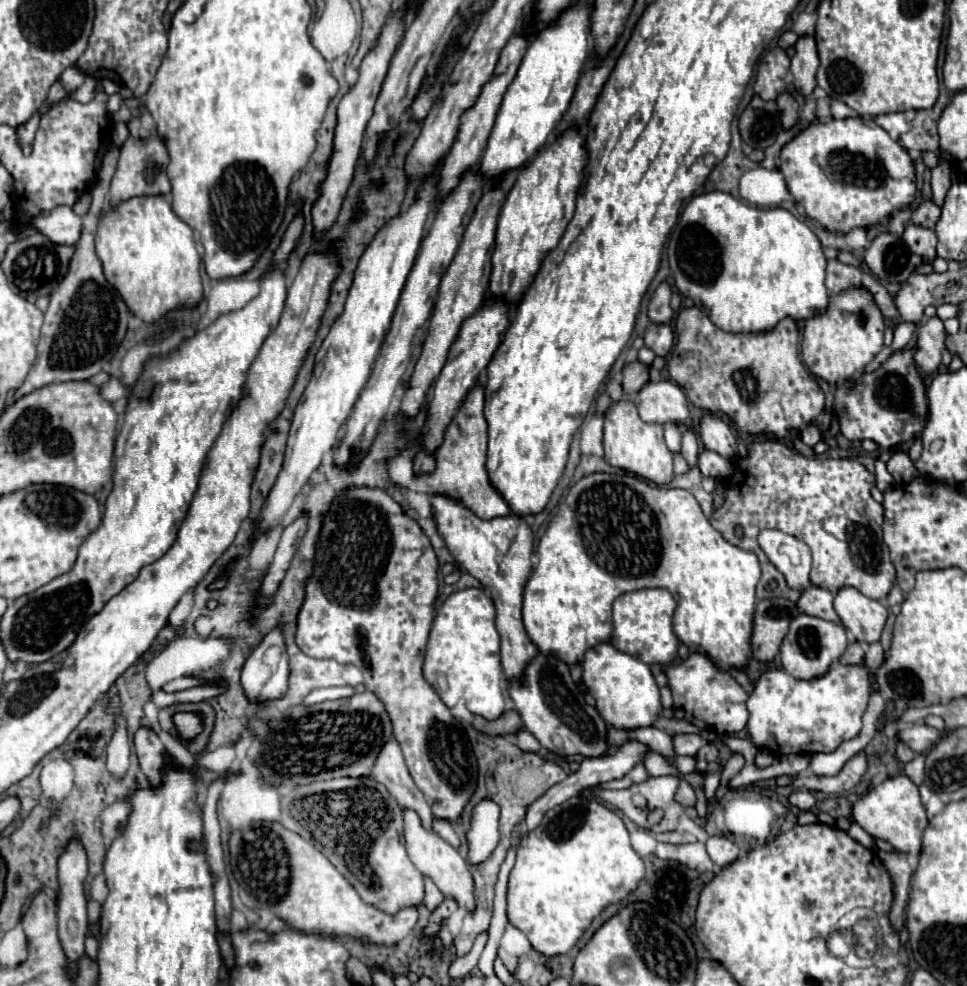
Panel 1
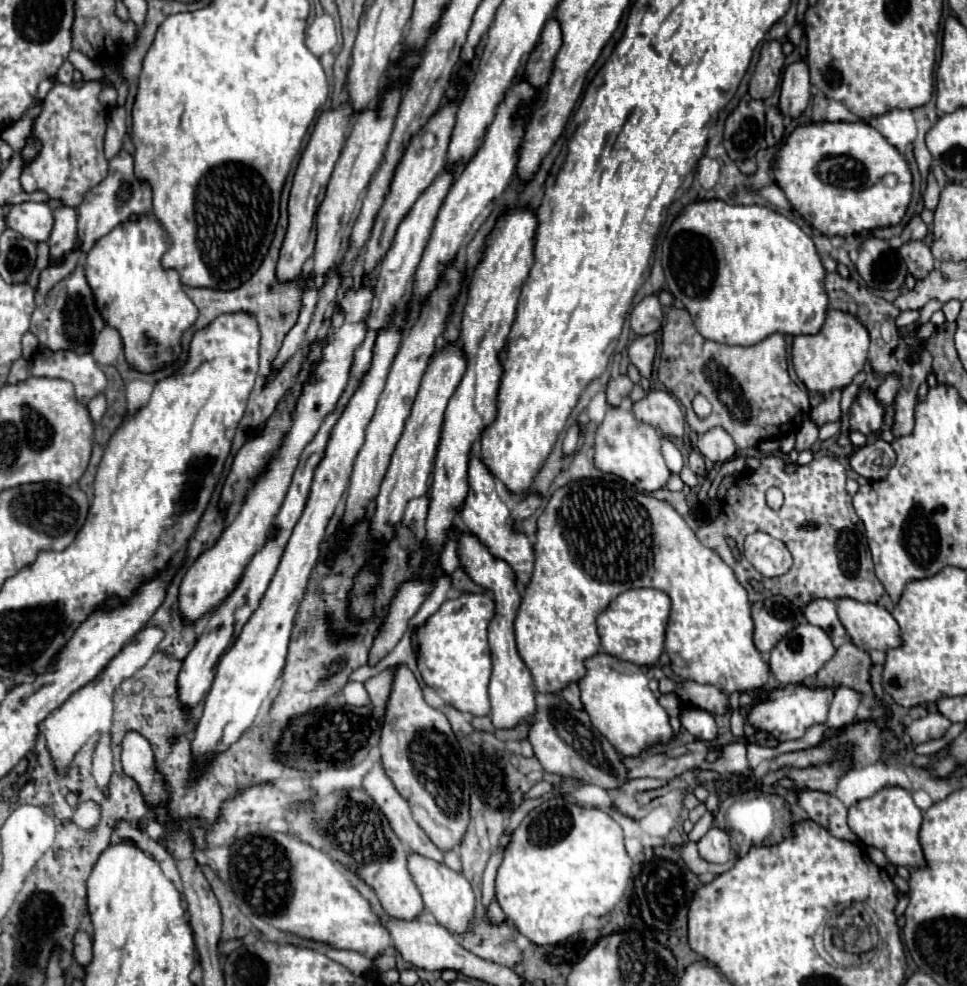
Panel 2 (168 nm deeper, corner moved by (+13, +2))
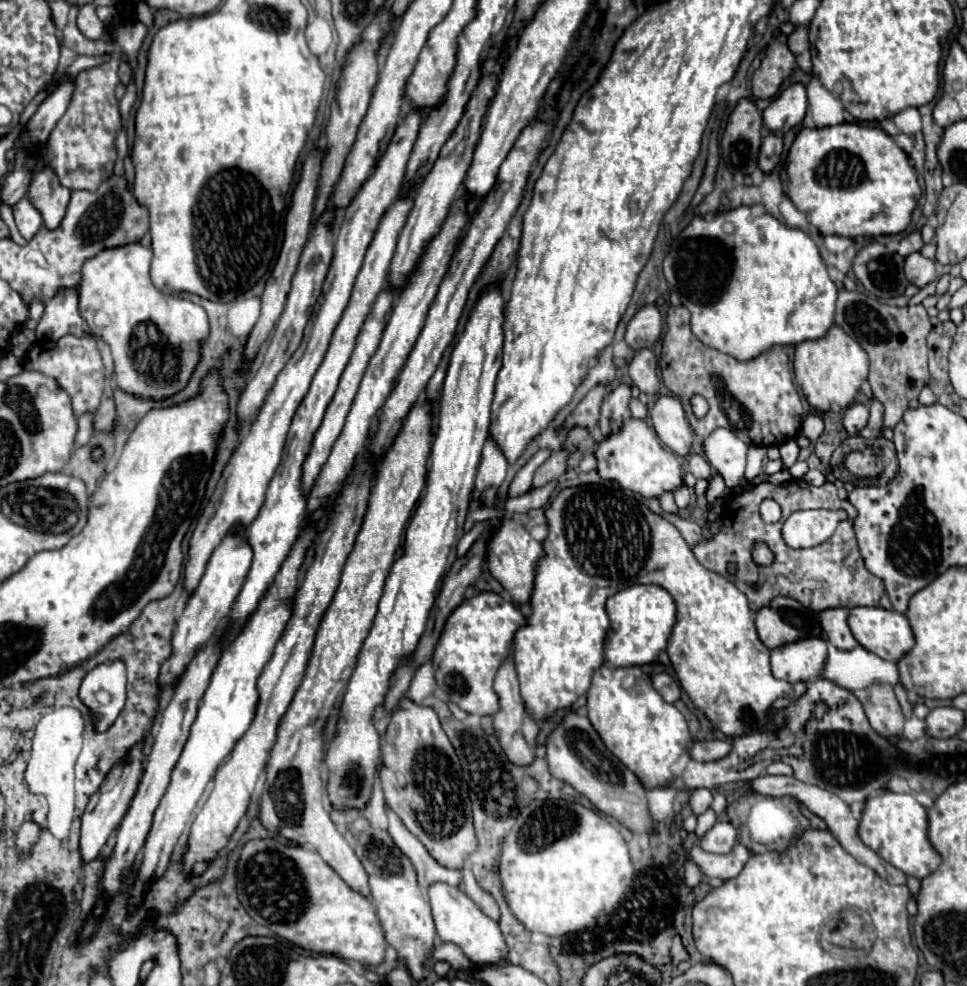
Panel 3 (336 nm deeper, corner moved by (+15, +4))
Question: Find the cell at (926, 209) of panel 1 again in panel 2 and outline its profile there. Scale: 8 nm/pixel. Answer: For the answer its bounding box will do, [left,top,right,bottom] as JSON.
[901,216,927,242]

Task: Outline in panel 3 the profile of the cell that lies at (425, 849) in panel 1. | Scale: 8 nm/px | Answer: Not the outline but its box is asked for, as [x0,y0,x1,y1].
[427,882,507,964]

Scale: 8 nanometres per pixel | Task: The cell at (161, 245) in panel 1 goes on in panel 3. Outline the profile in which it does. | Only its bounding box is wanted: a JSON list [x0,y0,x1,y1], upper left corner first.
[79,242,209,398]

